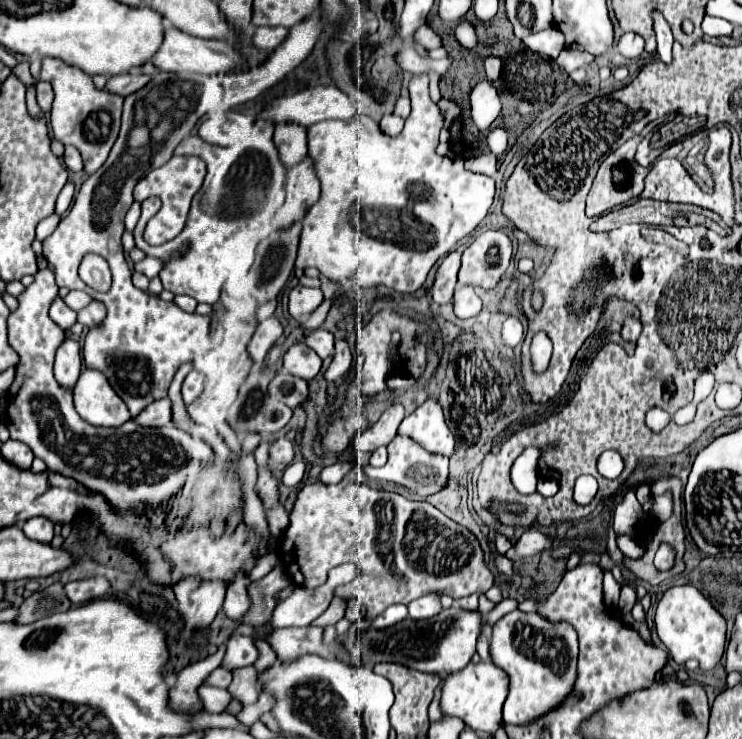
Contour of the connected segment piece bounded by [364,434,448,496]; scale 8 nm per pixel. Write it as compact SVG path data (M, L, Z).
M396 434L396 438L388 446L388 462L382 468L364 466L364 474L368 478L374 478L374 480L388 480L388 482L402 484L402 486L406 486L406 488L410 488L422 496L428 496L428 494L438 492L446 484L448 458L440 456L440 454L430 454L420 444L416 444L412 438Z

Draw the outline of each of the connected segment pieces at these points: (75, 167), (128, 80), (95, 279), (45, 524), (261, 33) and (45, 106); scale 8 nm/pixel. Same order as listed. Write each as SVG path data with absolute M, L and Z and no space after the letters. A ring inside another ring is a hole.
M66 146L66 150L64 150L64 166L68 168L68 170L72 170L72 172L80 172L80 168L82 168L82 156L80 156L80 152L78 152L78 148L74 148L74 146Z
M126 74L126 76L114 76L106 82L106 90L112 94L118 94L122 98L134 94L140 90L146 82L150 82L150 76L146 74Z
M86 254L80 262L78 273L82 281L94 290L110 290L112 275L108 263L102 256Z
M36 516L36 518L26 520L22 524L22 530L28 538L38 540L38 542L50 542L54 538L54 524L44 516Z
M274 26L274 28L254 28L254 32L252 32L252 36L250 36L250 42L252 42L256 48L270 50L270 48L276 48L278 44L282 44L288 32L290 32L290 30L284 28L284 26Z
M44 84L44 86L46 88L36 88L36 98L38 98L38 106L42 108L42 112L48 114L54 102L54 90L50 88L50 84Z

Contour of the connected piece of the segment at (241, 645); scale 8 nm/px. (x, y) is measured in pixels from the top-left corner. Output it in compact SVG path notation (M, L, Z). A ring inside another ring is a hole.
M232 634L228 640L228 652L222 660L222 666L228 670L236 670L242 666L250 666L258 658L258 650L254 646L254 640L242 634Z

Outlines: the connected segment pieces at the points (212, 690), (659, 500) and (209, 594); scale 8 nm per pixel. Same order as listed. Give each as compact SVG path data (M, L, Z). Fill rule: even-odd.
M203 684L198 688L198 692L202 694L202 700L204 700L206 710L208 712L214 712L214 714L224 712L226 702L230 702L230 696L228 696L226 690L210 686L210 684Z
M666 492L662 496L652 496L650 500L642 506L643 512L656 516L658 520L668 520L672 516L672 494Z
M190 576L184 580L178 580L174 584L174 594L178 600L178 612L182 614L184 622L190 628L202 628L208 626L218 610L224 604L226 596L226 582L224 580L196 580Z

